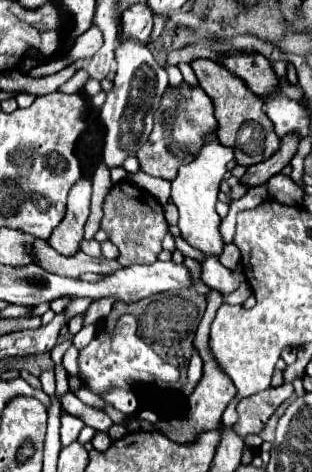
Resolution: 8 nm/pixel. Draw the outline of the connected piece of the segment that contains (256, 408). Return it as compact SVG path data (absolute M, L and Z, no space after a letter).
M284 383L280 387L272 387L268 391L244 397L238 405L238 423L232 429L240 437L246 437L250 433L260 433L270 415L278 409L278 405L284 403L292 393L294 387L290 383Z

